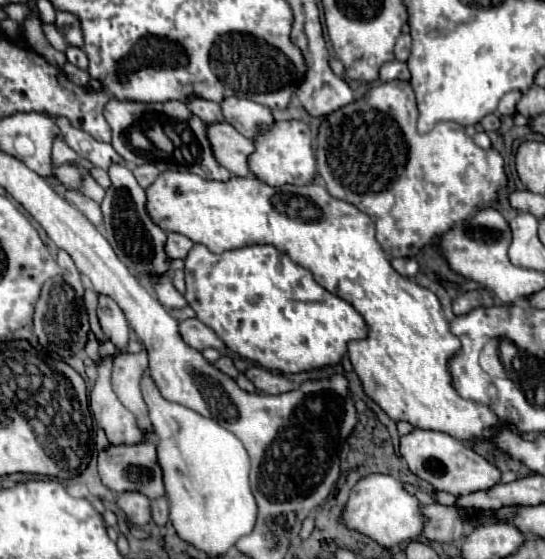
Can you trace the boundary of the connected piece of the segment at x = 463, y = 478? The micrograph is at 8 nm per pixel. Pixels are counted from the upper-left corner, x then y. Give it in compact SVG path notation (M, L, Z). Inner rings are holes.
M413 430L411 434L401 436L401 456L415 476L429 482L435 490L443 490L455 496L491 490L501 480L501 470L495 464L477 454L471 446L465 446L461 440L451 438L445 432Z

